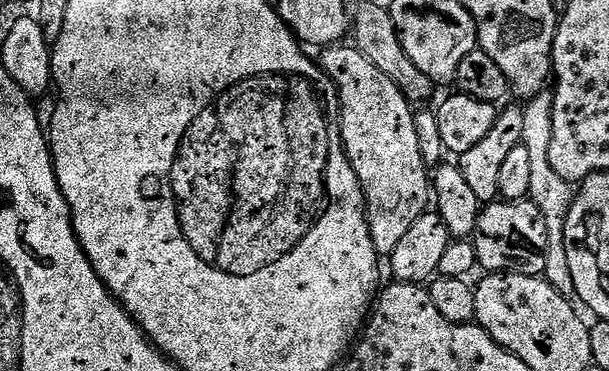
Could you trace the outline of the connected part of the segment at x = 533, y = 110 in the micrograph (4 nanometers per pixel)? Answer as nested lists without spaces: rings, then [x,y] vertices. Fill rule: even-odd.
[[[545,89],[538,93],[533,99],[523,104],[524,117],[522,119],[522,146],[530,152],[530,189],[528,198],[538,209],[542,209],[542,217],[546,217],[546,233],[548,234],[548,252],[546,253],[546,269],[543,278],[562,297],[570,300],[576,299],[574,289],[574,277],[570,277],[570,265],[566,261],[566,245],[564,234],[566,233],[566,217],[572,208],[574,198],[573,184],[566,182],[550,166],[550,140],[554,137],[554,95],[551,90]]]

